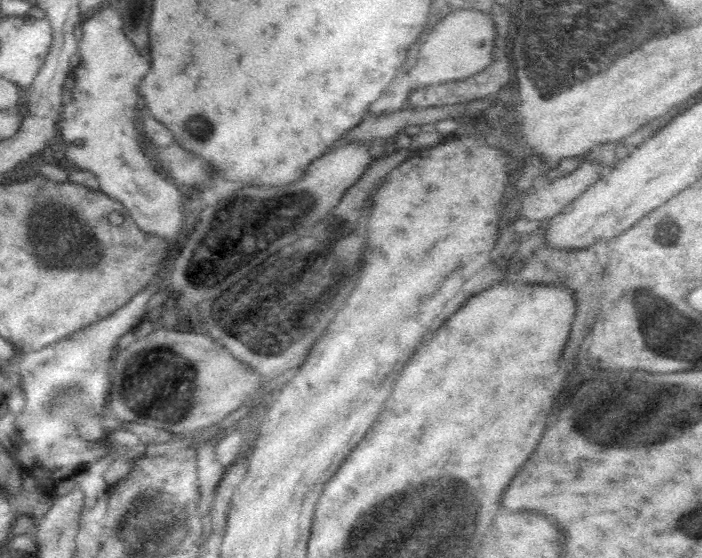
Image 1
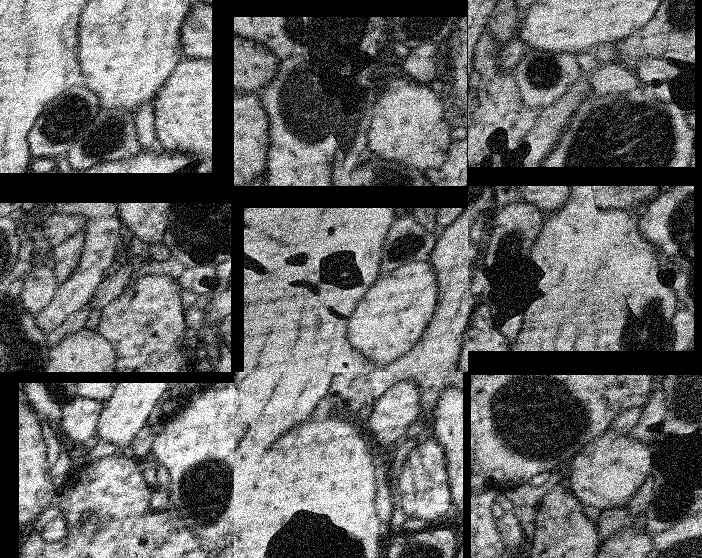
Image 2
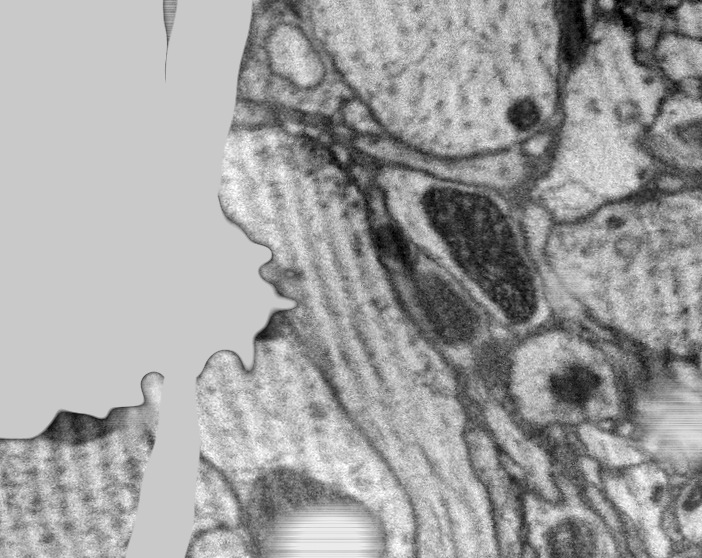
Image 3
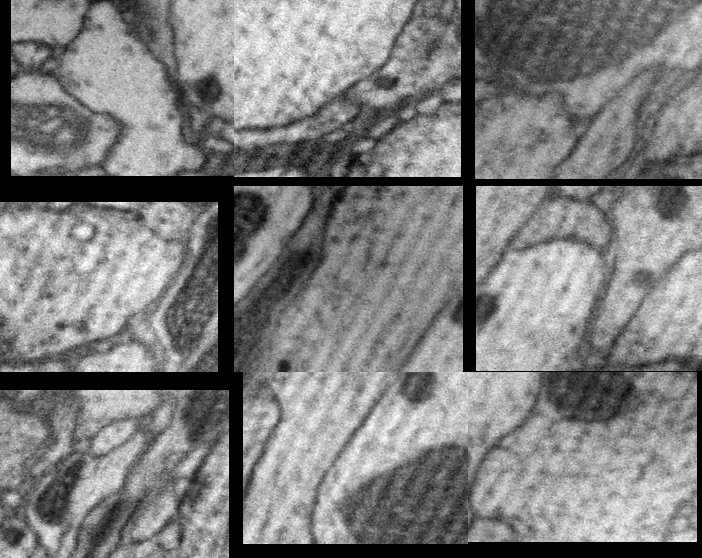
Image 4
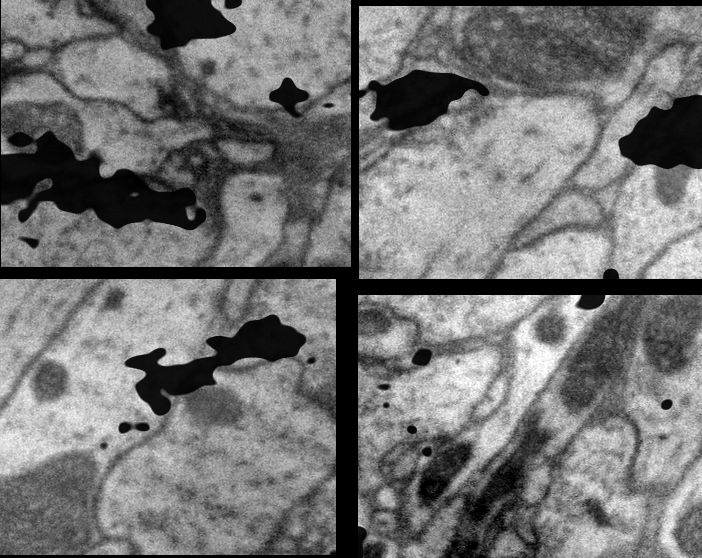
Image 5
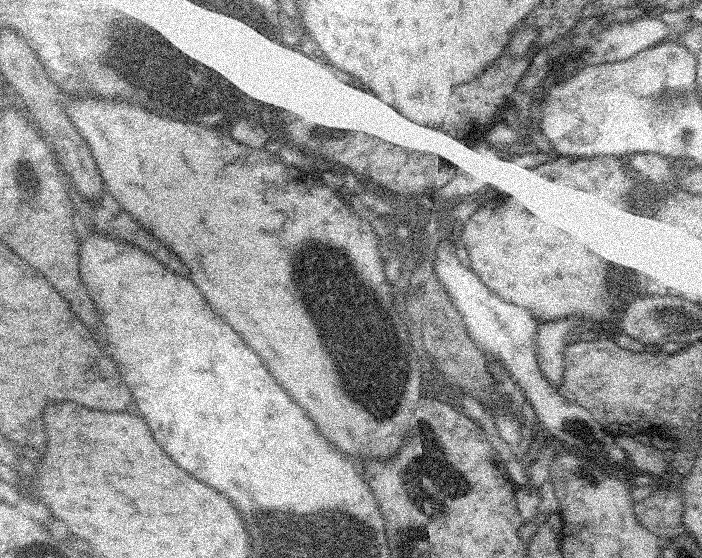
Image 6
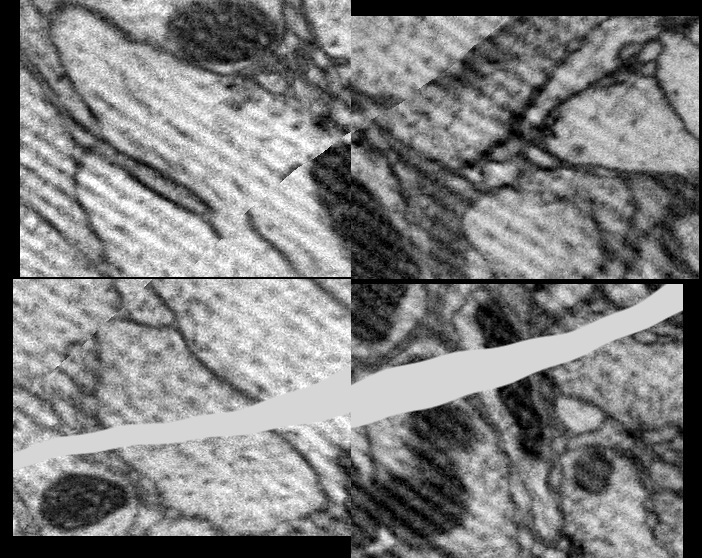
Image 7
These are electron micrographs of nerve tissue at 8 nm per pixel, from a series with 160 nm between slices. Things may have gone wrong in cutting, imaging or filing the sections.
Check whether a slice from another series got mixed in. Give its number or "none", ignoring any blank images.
2

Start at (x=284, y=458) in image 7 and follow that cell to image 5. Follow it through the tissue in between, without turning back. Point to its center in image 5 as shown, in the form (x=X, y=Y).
(x=197, y=501)

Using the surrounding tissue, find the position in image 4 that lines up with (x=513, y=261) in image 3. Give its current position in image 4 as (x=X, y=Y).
(x=189, y=274)

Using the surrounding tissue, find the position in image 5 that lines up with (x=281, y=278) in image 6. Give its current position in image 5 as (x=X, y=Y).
(x=417, y=239)

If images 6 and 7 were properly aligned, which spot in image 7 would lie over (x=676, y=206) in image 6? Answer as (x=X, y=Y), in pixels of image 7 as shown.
(x=669, y=224)

